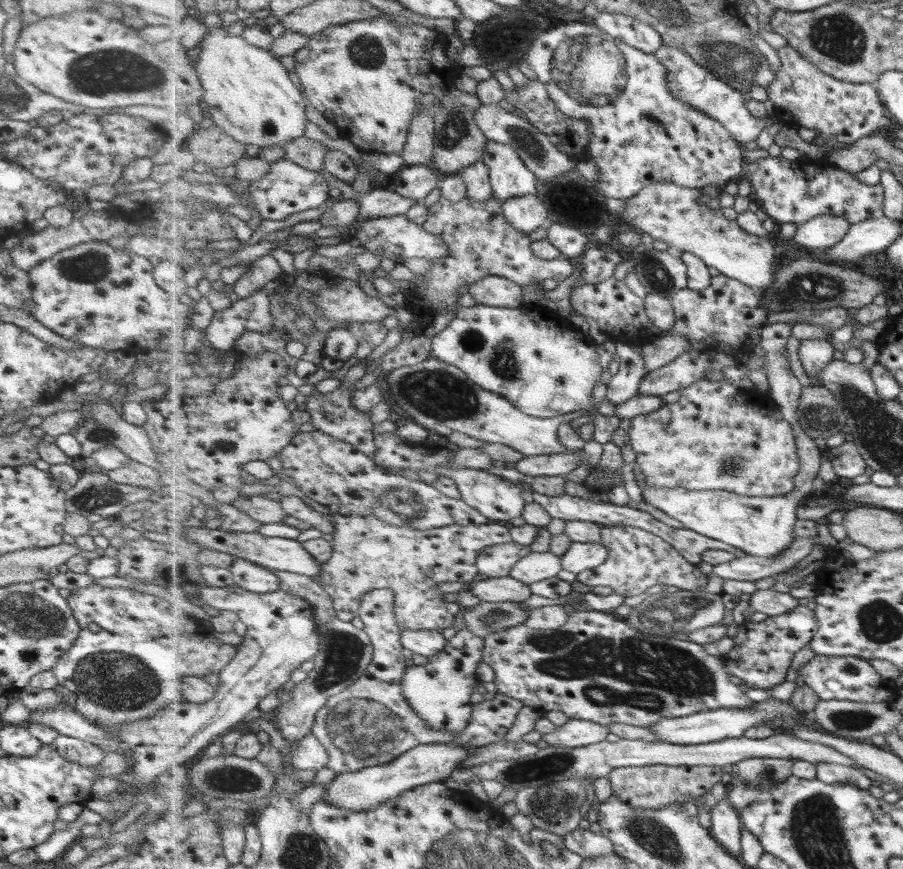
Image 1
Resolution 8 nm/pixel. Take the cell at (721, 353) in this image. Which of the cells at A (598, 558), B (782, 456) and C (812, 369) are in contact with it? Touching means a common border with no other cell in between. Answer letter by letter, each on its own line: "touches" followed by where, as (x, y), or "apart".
A: apart
B: touches (691, 384)
C: apart

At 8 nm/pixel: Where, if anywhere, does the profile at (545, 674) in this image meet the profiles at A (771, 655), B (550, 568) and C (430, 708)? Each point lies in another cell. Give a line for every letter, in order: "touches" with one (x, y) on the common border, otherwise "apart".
A: touches (726, 666)
B: apart
C: touches (483, 650)

